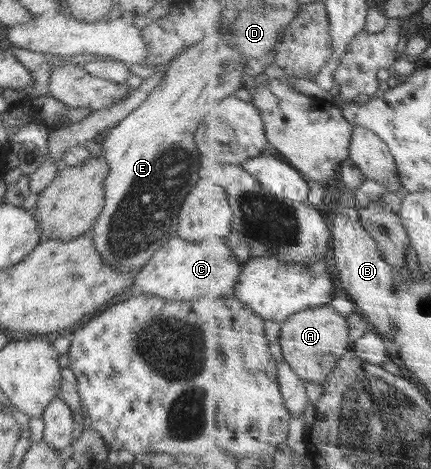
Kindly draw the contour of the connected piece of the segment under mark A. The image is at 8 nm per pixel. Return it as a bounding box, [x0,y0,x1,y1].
[280,305,352,385]

